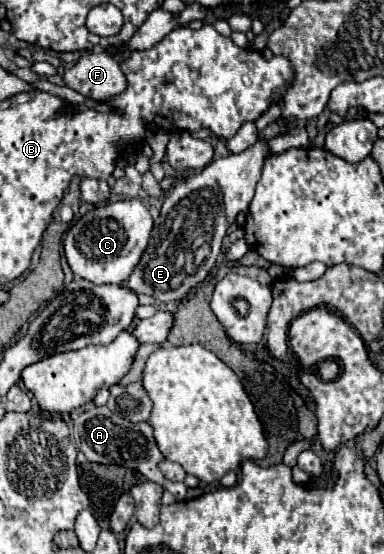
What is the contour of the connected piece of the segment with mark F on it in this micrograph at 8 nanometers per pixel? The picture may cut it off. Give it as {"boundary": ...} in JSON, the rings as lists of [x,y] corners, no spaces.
{"boundary":[[[91,52],[63,74],[65,86],[97,102],[119,96],[125,88],[125,76],[119,64],[107,52]]]}

